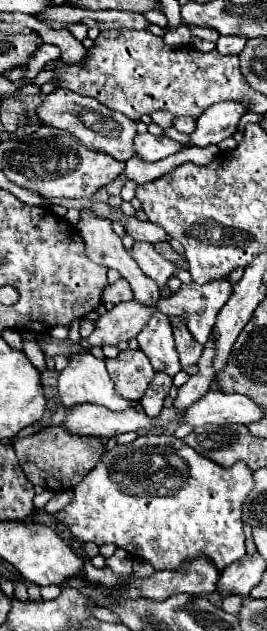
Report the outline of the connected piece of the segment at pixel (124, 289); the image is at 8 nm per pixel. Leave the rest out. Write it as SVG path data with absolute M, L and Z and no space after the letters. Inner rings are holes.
M120 280L114 284L108 285L102 295L103 302L112 302L115 305L121 302L127 302L133 299L133 292L127 280Z

